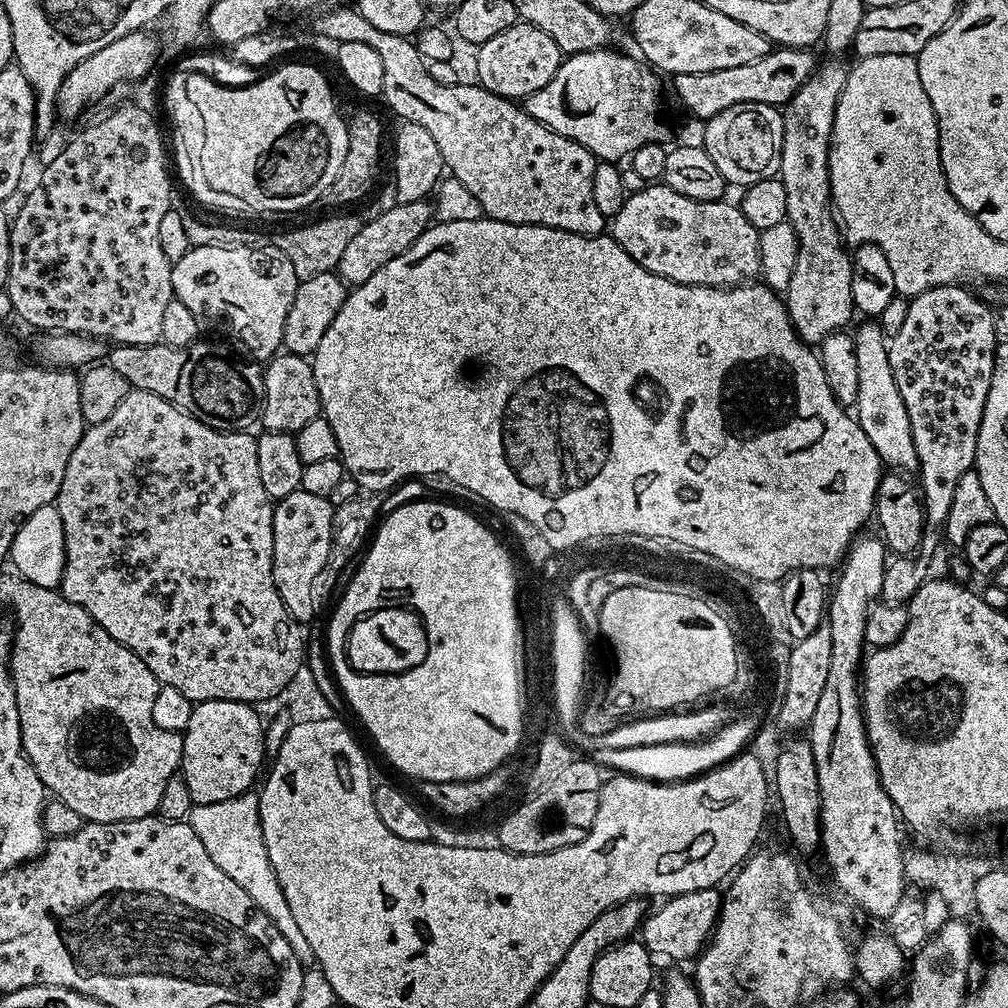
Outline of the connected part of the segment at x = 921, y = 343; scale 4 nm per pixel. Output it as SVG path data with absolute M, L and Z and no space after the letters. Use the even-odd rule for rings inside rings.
M943 284L911 297L906 322L902 322L898 334L888 340L890 368L894 370L894 382L898 382L902 402L906 402L910 430L914 430L914 450L918 450L924 537L919 558L900 554L884 565L880 595L885 604L907 605L929 579L928 564L924 560L935 554L940 540L942 544L944 523L954 503L958 478L973 471L976 463L978 430L986 406L986 394L990 394L998 335L992 321L993 309L983 299L980 301L960 287L964 286ZM920 558L924 560L916 560Z

